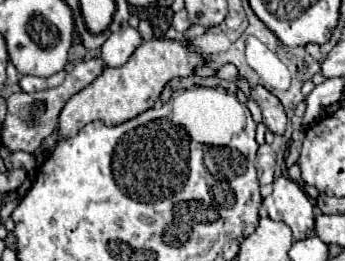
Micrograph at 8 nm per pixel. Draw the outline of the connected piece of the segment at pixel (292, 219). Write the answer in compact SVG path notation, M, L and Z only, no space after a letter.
M279 176L273 182L271 196L263 198L263 208L271 220L281 220L291 228L293 240L303 240L313 234L313 204L309 202L303 188L291 178Z

